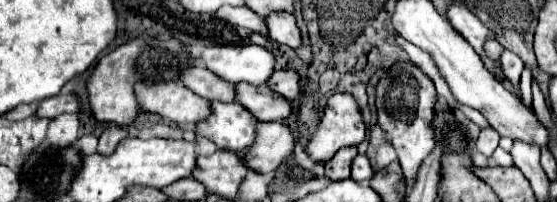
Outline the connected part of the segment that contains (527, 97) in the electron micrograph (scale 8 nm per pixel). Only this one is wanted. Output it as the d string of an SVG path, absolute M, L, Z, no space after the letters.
M525 68L523 70L523 76L521 76L521 98L523 102L529 106L529 110L533 110L533 104L531 104L531 72Z

